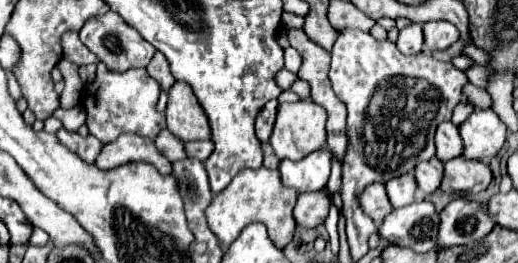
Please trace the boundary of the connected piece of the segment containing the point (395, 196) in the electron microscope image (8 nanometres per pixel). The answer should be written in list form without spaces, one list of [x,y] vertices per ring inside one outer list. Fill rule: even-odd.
[[[403,174],[403,178],[393,178],[385,186],[387,186],[387,196],[393,208],[409,206],[411,202],[415,202],[417,184],[415,184],[413,174]]]

